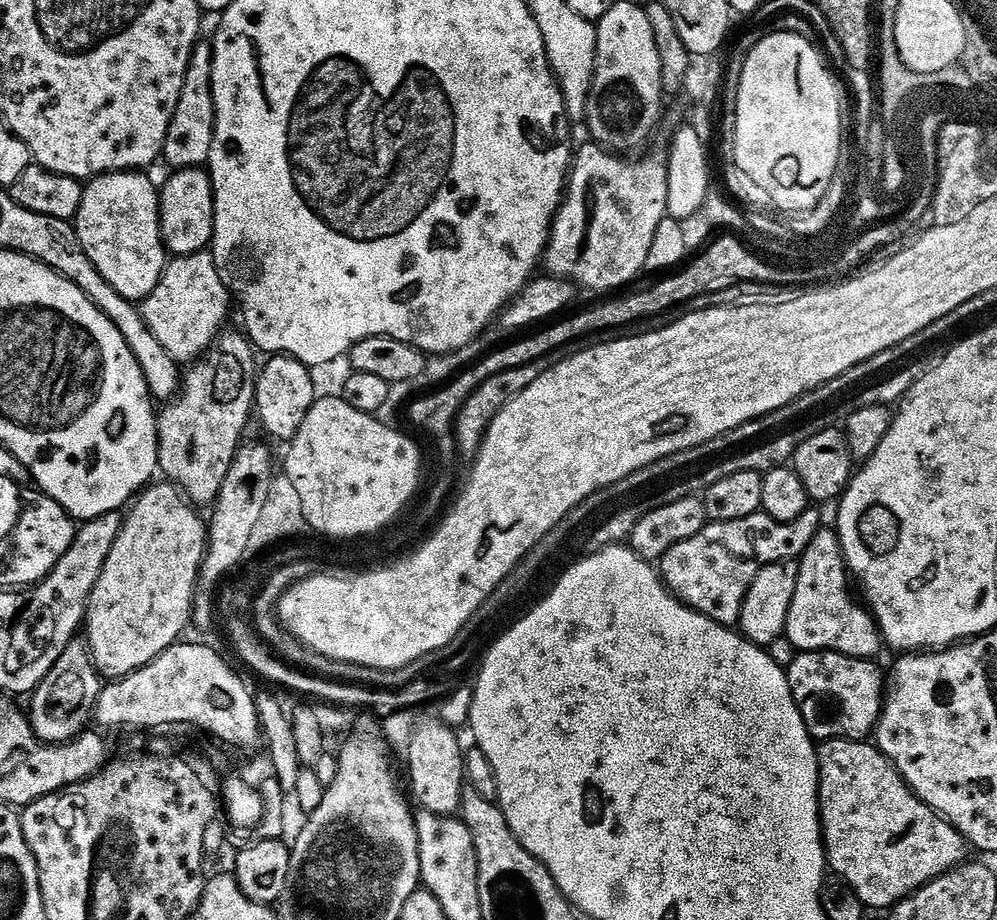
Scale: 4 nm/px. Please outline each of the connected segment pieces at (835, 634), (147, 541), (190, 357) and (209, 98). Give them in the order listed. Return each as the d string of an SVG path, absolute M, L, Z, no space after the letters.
M821 530L812 539L810 546L798 558L798 586L794 589L794 602L790 602L790 614L788 615L788 627L786 640L800 652L841 652L847 656L853 656L859 660L872 660L882 649L882 637L880 628L876 624L876 617L861 606L854 597L848 593L850 585L850 573L844 567L844 555L840 549L840 540L835 531Z
M171 482L161 483L145 487L135 497L131 505L132 513L124 516L118 542L114 542L114 550L110 550L110 558L106 558L98 586L94 586L94 594L88 603L86 643L97 670L104 678L126 677L158 658L183 637L180 635L188 619L194 616L200 568L204 564L204 554L208 551L209 525L180 488Z
M205 250L198 254L169 259L164 265L164 273L158 286L154 286L154 290L142 301L139 309L144 316L146 326L150 326L150 334L154 334L158 342L162 342L166 354L173 356L177 362L185 362L184 360L195 362L211 349L221 335L225 327L224 319L228 316L228 300L230 304L230 293L218 274L218 266L211 251Z
M197 44L190 66L186 70L186 82L182 82L182 98L178 98L178 110L170 122L162 157L175 170L177 168L204 168L210 158L210 146L214 146L216 107L212 93L212 46Z

